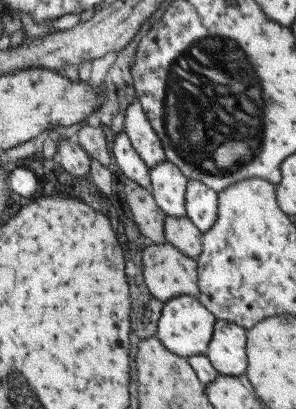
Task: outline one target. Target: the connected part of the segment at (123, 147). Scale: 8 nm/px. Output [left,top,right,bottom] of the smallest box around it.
[112,131,150,189]

